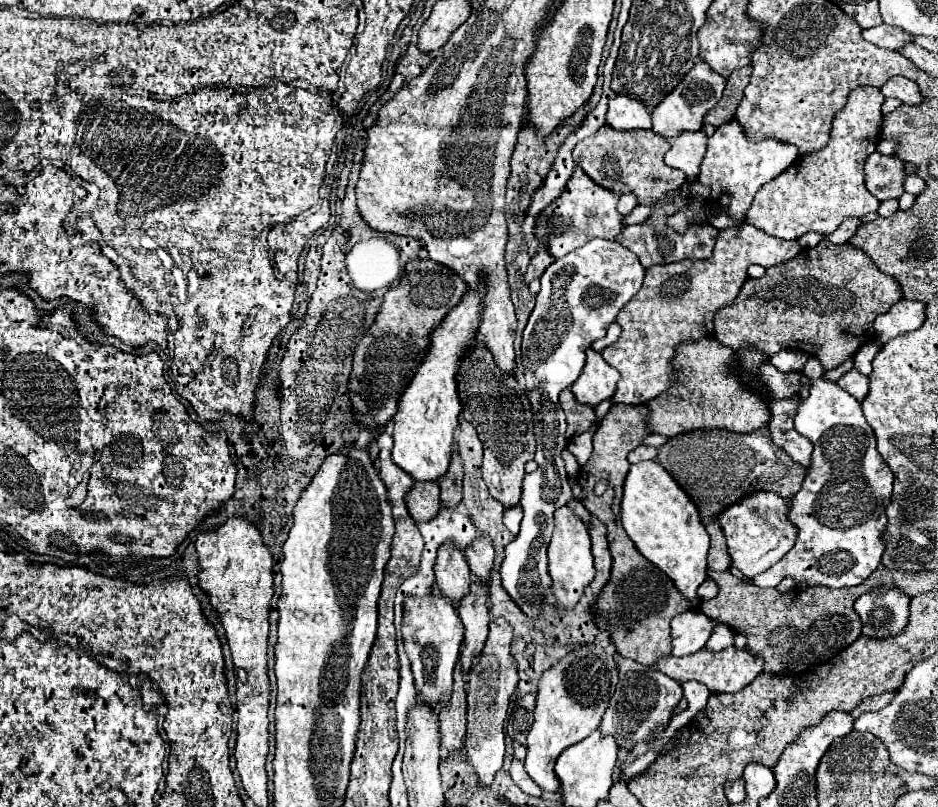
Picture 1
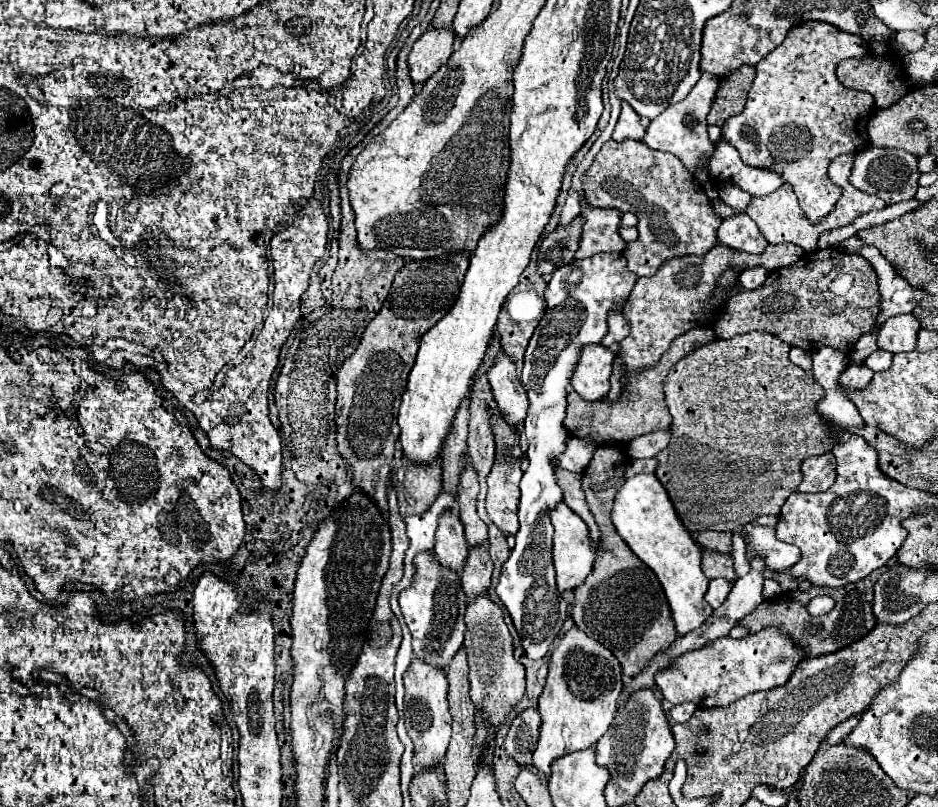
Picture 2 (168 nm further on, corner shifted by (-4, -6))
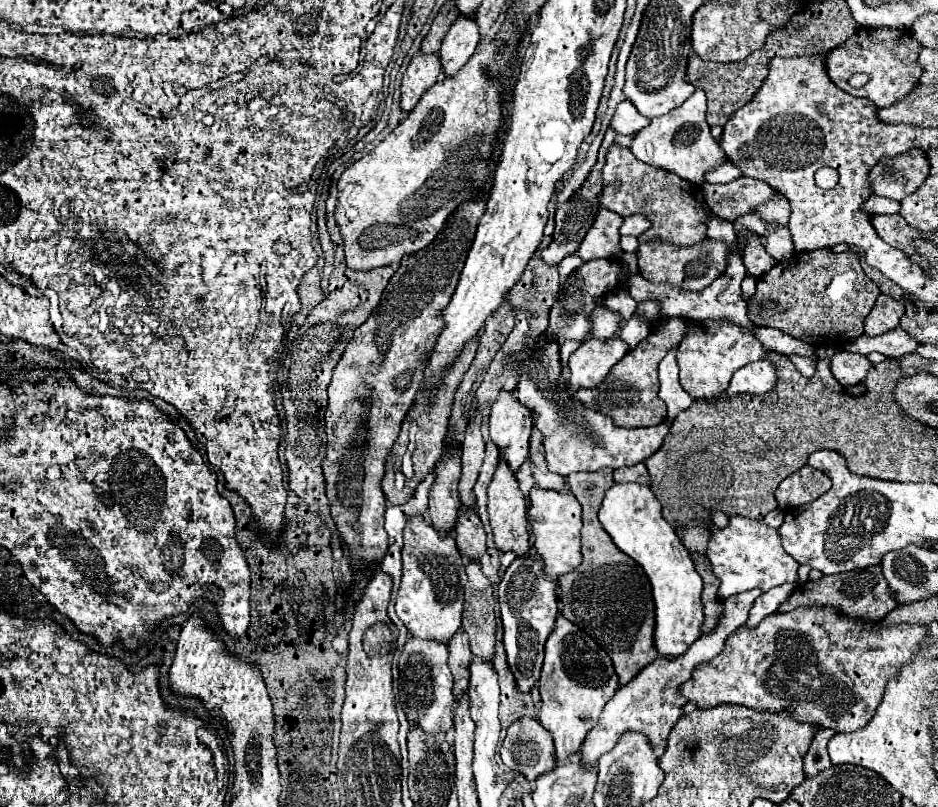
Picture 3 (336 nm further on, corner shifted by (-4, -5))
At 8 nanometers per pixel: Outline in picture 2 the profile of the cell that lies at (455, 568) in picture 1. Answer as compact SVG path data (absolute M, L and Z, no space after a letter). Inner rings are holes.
M446 513L438 521L436 529L436 547L434 555L442 567L462 571L464 561L468 559L468 545L464 539L464 527L460 519L452 513Z

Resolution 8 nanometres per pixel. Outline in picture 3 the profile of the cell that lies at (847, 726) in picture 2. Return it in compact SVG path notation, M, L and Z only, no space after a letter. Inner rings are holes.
M818 730L814 734L814 742L810 744L806 756L804 756L804 778L812 778L818 772L830 768L830 758L828 758L828 740L834 736L836 732L830 730Z

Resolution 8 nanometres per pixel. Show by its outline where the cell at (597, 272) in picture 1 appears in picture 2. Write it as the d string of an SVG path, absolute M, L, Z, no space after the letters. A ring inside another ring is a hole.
M598 253L596 257L572 261L554 271L546 285L546 313L526 347L522 385L528 393L528 415L524 421L524 433L528 435L528 461L530 467L520 481L520 529L516 533L516 547L502 565L496 593L512 615L516 631L522 637L522 647L530 659L542 659L548 655L562 623L568 617L568 605L556 589L554 565L552 565L552 535L550 509L556 509L564 501L562 487L558 485L556 469L558 455L568 445L568 431L564 427L570 377L578 365L578 357L584 345L600 343L608 333L608 315L618 313L628 299L638 277L626 267L622 253Z

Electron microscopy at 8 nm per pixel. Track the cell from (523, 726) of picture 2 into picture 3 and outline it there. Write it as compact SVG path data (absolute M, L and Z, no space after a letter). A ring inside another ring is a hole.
M532 718L516 720L508 730L500 746L502 762L526 776L536 780L538 776L554 770L554 742L550 732Z

